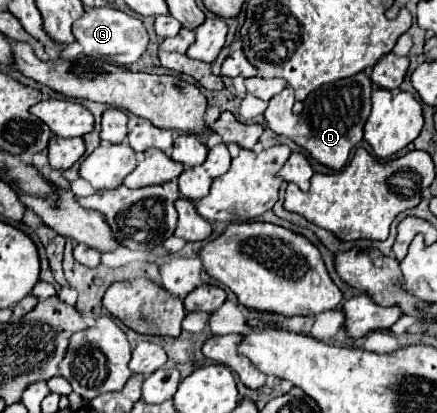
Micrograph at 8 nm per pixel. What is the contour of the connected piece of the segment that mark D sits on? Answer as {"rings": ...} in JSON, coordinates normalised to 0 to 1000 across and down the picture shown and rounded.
{"rings":[[[824,174],[801,189],[773,194],[764,203],[741,203],[741,208],[723,213],[719,223],[705,228],[705,237],[696,247],[696,271],[673,276],[668,271],[673,223],[659,208],[618,242],[618,252],[604,271],[604,286],[622,320],[668,334],[719,387],[728,387],[732,397],[741,397],[751,407],[778,412],[796,392],[801,363],[828,339],[828,315],[833,315],[833,300],[838,300],[838,291],[847,281],[847,262],[851,262],[847,228],[851,228],[851,194],[838,174]]]}

